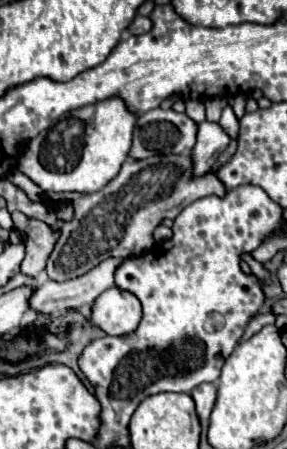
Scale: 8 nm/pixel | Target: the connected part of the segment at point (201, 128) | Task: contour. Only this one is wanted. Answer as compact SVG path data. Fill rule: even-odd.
M204 121L198 125L198 141L192 149L194 157L194 175L202 175L208 171L216 159L224 153L230 143L230 135L224 131L220 123Z

